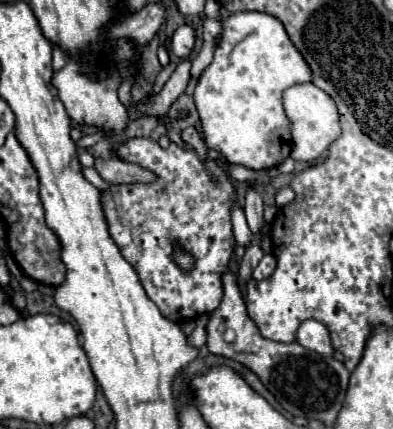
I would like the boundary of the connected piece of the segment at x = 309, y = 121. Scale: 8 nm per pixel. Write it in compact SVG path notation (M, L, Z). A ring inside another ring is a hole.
M314 83L292 85L290 89L286 89L284 91L284 109L288 113L288 119L292 121L292 153L290 153L290 157L296 161L306 161L306 163L316 161L342 135L340 113L338 113L336 101L326 91L316 87Z

